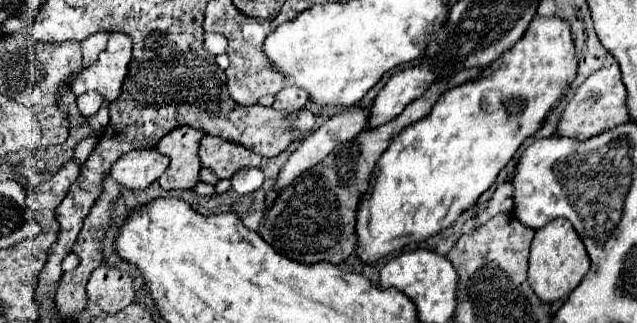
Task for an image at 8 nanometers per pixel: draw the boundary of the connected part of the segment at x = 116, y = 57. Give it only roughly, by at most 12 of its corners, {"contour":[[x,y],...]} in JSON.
{"contour":[[110,35],[98,61],[72,79],[78,97],[100,91],[108,103],[118,99],[132,41]]}

